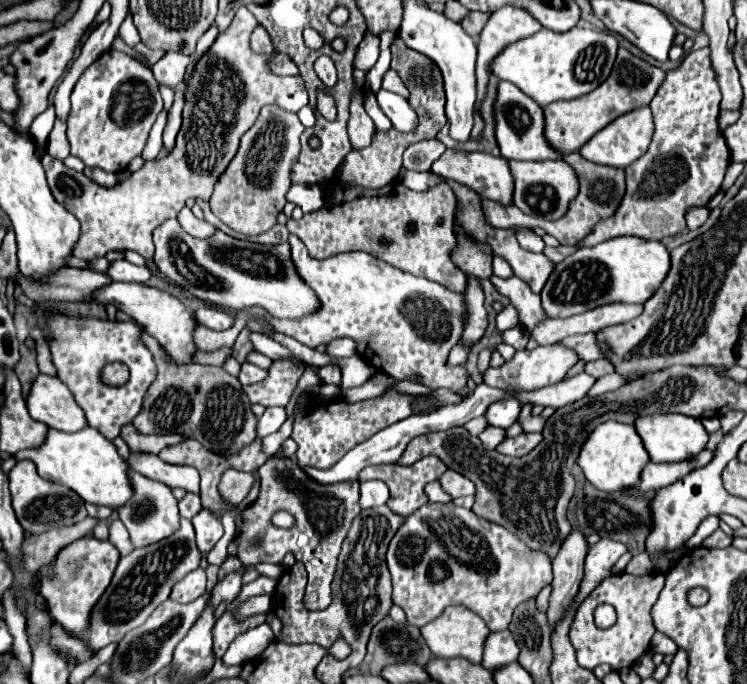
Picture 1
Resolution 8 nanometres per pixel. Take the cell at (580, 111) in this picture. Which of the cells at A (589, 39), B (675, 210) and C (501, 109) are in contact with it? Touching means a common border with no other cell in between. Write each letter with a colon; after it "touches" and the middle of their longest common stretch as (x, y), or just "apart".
A: touches (589, 92)
B: touches (657, 88)
C: touches (545, 134)

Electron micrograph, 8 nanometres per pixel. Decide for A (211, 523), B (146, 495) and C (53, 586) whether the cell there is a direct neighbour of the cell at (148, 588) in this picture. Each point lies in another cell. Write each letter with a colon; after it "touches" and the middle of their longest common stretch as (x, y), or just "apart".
A: touches (195, 538)
B: touches (163, 538)
C: touches (99, 599)

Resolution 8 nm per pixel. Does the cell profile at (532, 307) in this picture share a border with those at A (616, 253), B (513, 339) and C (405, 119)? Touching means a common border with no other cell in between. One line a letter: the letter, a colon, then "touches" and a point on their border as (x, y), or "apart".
A: touches (542, 307)
B: touches (524, 327)
C: apart

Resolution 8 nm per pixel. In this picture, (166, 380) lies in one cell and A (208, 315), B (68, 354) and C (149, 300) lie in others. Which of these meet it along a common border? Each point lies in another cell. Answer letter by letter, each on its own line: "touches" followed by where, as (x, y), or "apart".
A: apart
B: touches (155, 376)
C: touches (164, 349)

